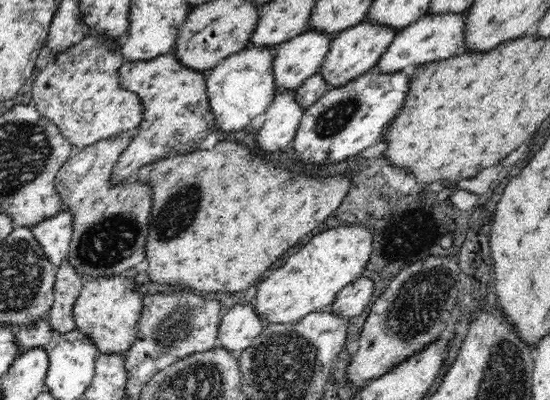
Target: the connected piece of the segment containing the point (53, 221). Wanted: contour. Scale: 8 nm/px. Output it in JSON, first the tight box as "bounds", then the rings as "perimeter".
{"bounds":[32,208,73,266],"perimeter":[[[64,208],[55,215],[46,217],[32,228],[42,251],[49,256],[49,261],[58,266],[68,257],[69,245],[73,239],[73,210]]]}

